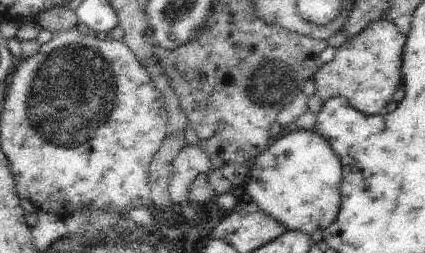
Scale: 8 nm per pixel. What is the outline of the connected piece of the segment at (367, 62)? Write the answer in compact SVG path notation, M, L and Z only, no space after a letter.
M383 18L374 21L360 36L349 39L339 49L333 62L321 68L313 79L318 94L325 102L343 96L349 98L353 107L364 114L381 115L381 108L393 100L393 94L401 86L401 60L404 60L405 42L408 42L408 37L397 30L393 21Z

